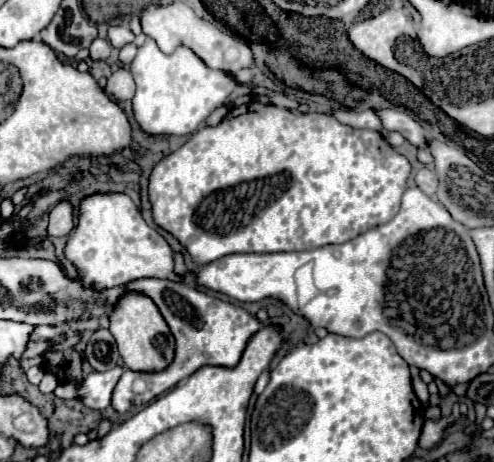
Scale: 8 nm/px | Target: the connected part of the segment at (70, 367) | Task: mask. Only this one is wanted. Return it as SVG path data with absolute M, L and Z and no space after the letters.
M75 349L67 351L43 351L43 369L53 373L59 383L81 383L81 355Z

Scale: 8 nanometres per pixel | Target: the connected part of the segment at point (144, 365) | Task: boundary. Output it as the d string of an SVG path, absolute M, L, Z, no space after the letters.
M127 293L121 301L119 307L109 315L109 331L117 341L121 359L125 367L131 371L163 371L173 363L175 357L175 337L171 335L165 319L161 317L159 309L149 297L143 297L139 293Z

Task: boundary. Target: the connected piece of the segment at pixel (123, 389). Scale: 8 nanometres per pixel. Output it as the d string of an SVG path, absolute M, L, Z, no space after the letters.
M127 373L121 375L121 379L119 379L119 383L113 391L111 405L117 413L127 413L129 411L129 377L127 377Z

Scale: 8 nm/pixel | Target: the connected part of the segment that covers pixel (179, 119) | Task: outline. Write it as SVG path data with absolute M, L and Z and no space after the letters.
M147 39L131 63L131 75L137 83L133 97L135 119L149 135L189 135L203 125L203 121L221 105L237 83L223 71L209 69L191 49L177 47L173 55L159 51L153 39Z

